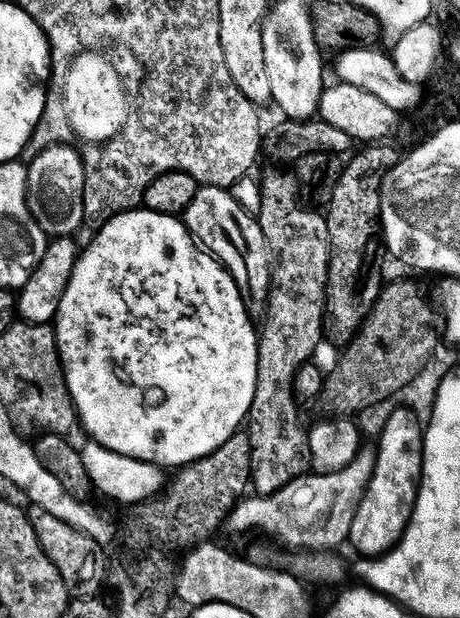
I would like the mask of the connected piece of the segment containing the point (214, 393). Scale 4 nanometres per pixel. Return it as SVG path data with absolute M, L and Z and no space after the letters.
M134 209L114 214L112 218L113 220L94 237L93 244L82 253L77 268L74 271L72 268L59 295L55 330L65 383L69 387L70 397L73 398L80 426L82 423L89 430L88 438L92 442L123 457L154 463L162 469L187 467L190 463L198 463L203 457L215 453L215 449L222 447L232 435L238 434L246 426L256 395L259 331L257 327L253 328L254 320L245 308L245 300L241 298L237 282L225 272L218 259L214 259L208 251L199 246L178 216Z

